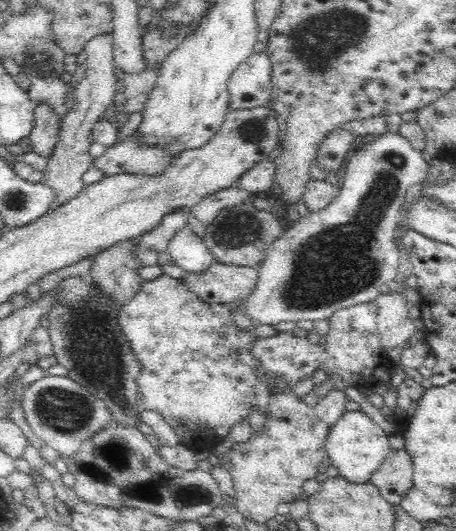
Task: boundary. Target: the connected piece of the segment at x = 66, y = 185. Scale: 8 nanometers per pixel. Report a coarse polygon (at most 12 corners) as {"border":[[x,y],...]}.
{"border":[[113,32],[83,50],[84,78],[41,184],[54,191],[46,213],[71,201],[93,166],[98,117],[116,96]]}

